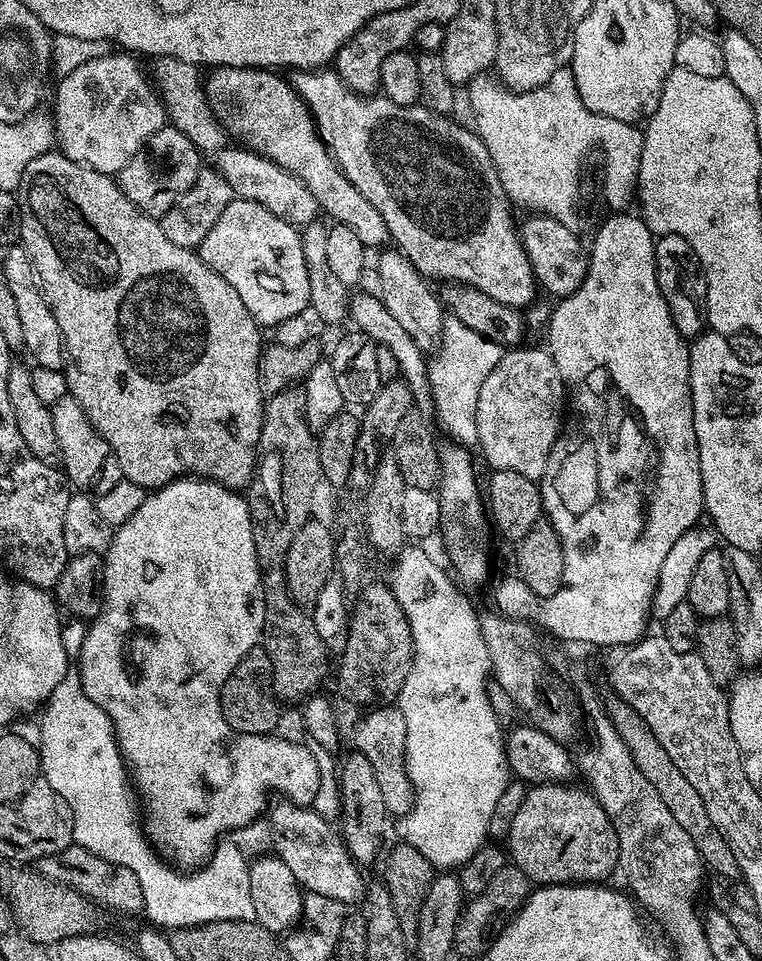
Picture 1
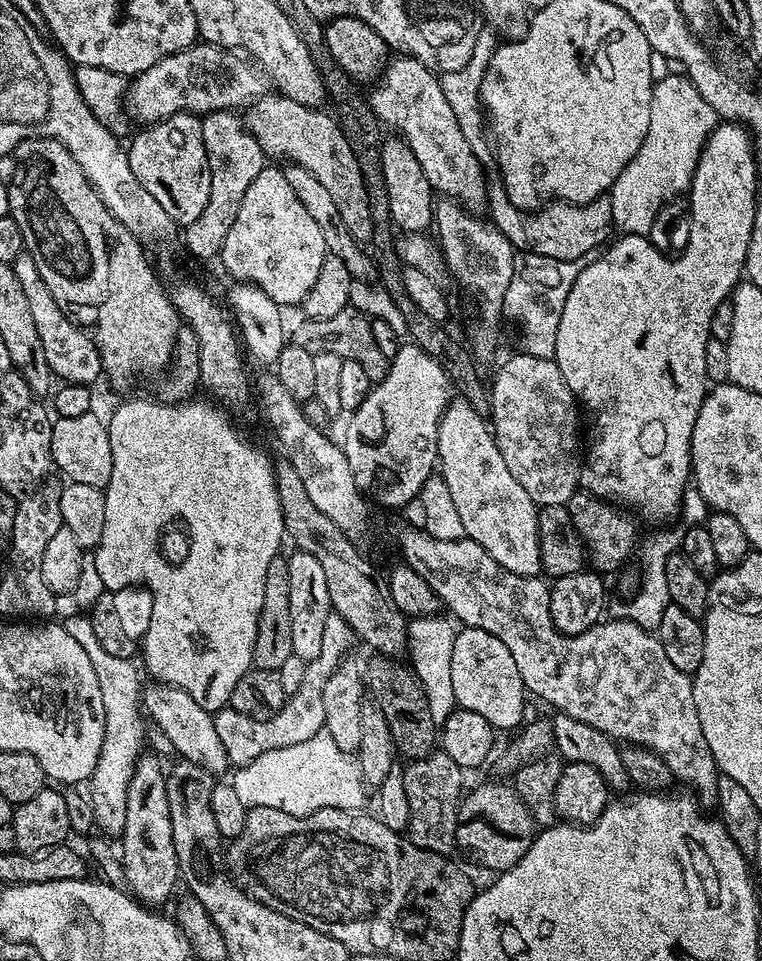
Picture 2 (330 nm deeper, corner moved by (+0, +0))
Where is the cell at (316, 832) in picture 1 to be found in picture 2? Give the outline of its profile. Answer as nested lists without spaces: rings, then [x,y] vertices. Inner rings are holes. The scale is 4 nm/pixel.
[[[152,682],[141,691],[141,707],[149,721],[170,737],[176,754],[183,760],[203,766],[214,776],[229,769],[226,750],[216,732],[214,717],[206,712],[187,689]]]

